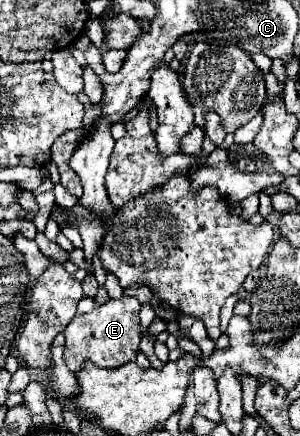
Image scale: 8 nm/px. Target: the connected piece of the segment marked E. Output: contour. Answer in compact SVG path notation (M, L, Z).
M123 295L121 299L109 299L105 305L95 307L87 315L75 315L65 327L65 363L77 373L85 359L91 359L99 367L119 367L127 361L135 361L141 343L141 323L139 323L139 301L135 297Z

